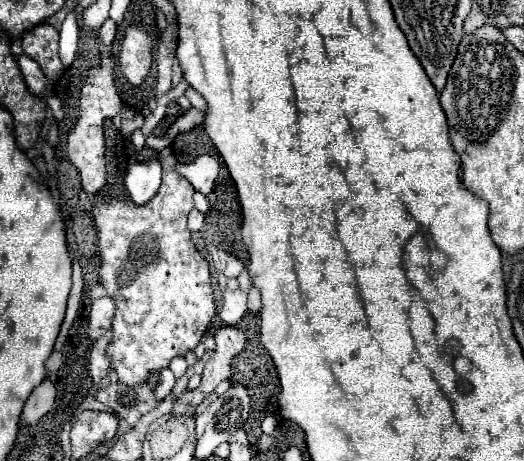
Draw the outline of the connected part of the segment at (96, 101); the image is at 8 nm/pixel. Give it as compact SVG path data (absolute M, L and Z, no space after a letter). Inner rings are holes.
M102 54L100 66L88 72L86 84L80 90L80 118L74 130L68 134L68 160L78 168L82 178L82 188L88 194L102 192L106 184L106 158L104 158L104 120L112 119L118 114L118 106L122 108L122 100L114 86L114 56Z

